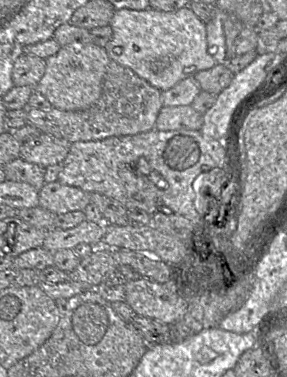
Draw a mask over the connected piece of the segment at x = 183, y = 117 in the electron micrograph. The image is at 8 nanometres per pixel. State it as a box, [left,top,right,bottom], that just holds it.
[155,106,203,131]

